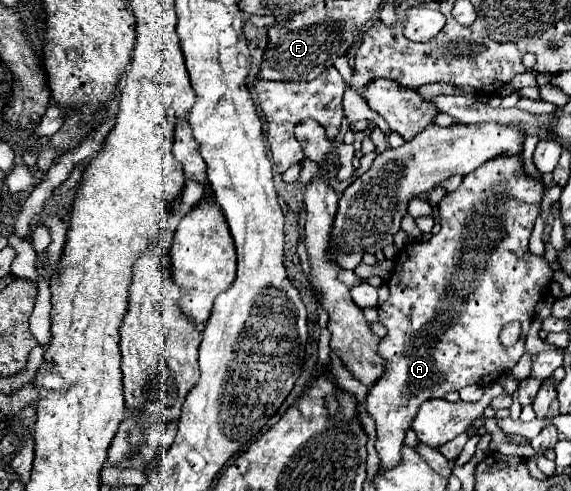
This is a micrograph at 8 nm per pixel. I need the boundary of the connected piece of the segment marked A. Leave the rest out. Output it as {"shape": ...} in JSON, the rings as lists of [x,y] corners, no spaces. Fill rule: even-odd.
{"shape":[[[500,154],[466,174],[454,192],[446,192],[438,204],[442,228],[436,236],[428,242],[406,244],[396,254],[394,272],[388,278],[390,296],[378,308],[380,324],[388,330],[378,352],[388,360],[388,366],[366,396],[366,412],[374,420],[378,434],[374,448],[380,458],[380,470],[390,470],[402,462],[404,438],[422,402],[442,398],[446,392],[458,392],[470,384],[480,384],[484,378],[486,384],[492,384],[512,370],[526,352],[524,338],[534,320],[534,306],[548,294],[554,274],[546,258],[534,256],[528,250],[528,238],[540,214],[542,194],[542,178],[532,178],[524,172],[522,156]],[[512,320],[522,324],[522,336],[516,346],[504,348],[498,334],[500,328]]]}

